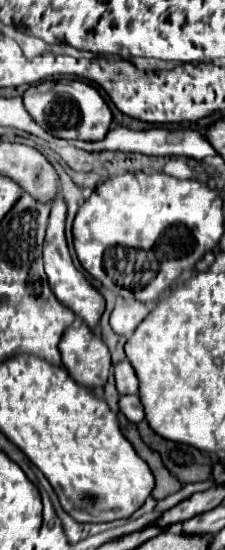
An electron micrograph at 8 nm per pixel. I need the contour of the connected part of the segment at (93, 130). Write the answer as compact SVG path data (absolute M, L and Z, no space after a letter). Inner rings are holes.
M50 80L30 86L24 92L24 106L32 118L50 134L64 140L102 140L112 124L112 112L100 92L82 80Z

